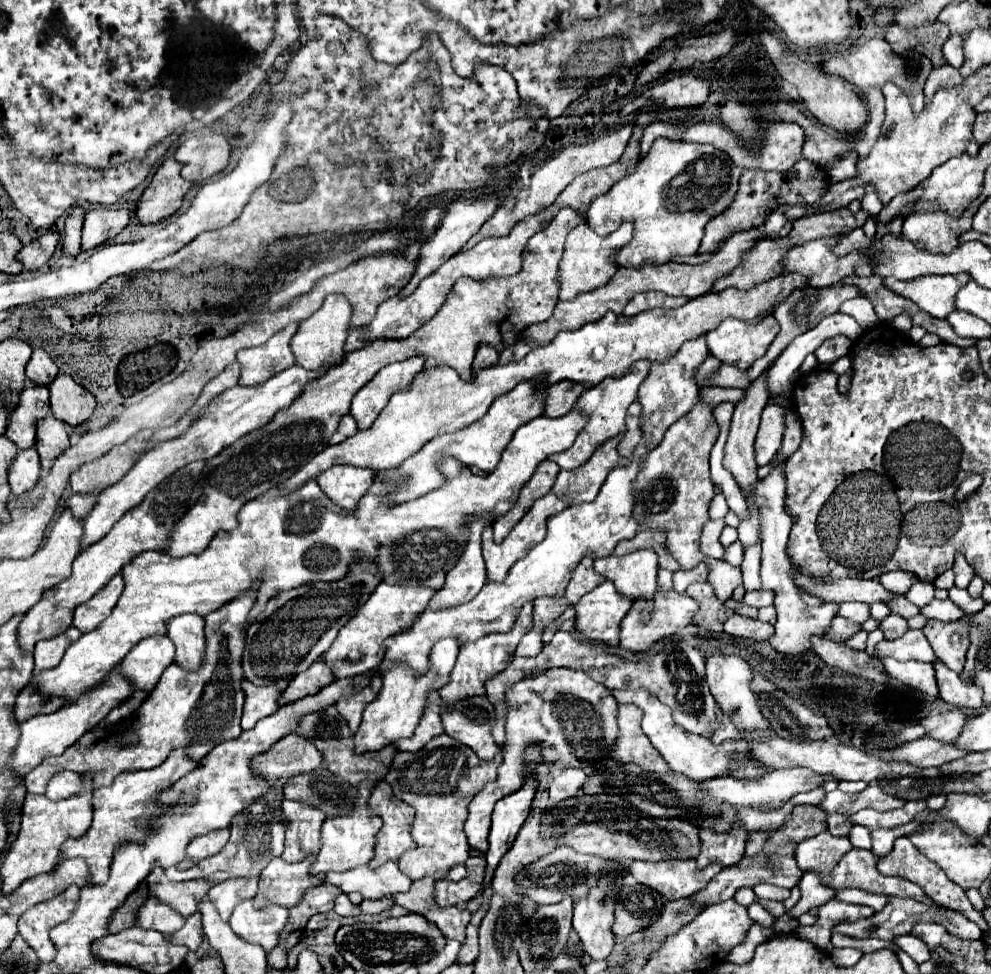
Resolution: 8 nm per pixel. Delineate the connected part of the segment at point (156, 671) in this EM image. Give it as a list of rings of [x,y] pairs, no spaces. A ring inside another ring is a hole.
[[[150,636],[142,640],[114,670],[132,684],[132,692],[152,692],[162,676],[162,672],[174,662],[174,644],[164,636]]]

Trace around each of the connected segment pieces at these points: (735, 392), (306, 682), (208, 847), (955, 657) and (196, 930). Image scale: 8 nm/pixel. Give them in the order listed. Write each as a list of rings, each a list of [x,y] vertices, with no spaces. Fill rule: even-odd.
[[[712,386],[712,388],[706,388],[702,392],[704,400],[710,404],[710,406],[718,406],[722,402],[732,402],[732,404],[738,404],[742,398],[744,398],[744,392],[738,390],[738,388],[718,388],[718,386]]]
[[[316,660],[306,672],[302,672],[302,674],[292,678],[292,682],[282,692],[278,702],[280,704],[290,704],[290,702],[294,702],[298,698],[306,698],[306,696],[318,694],[324,686],[328,686],[334,680],[336,680],[336,676],[332,676],[328,664],[324,664],[324,660]]]
[[[226,828],[226,830],[212,830],[212,832],[204,834],[204,836],[192,838],[190,844],[188,844],[188,848],[186,848],[184,860],[178,862],[178,868],[180,868],[180,870],[192,868],[192,866],[196,866],[200,860],[218,854],[218,852],[226,846],[228,838],[230,838],[230,830],[228,830],[228,828]]]
[[[964,616],[956,622],[928,620],[922,632],[930,640],[938,660],[952,670],[962,672],[966,662],[966,650],[970,646],[970,616]]]
[[[194,912],[192,916],[188,916],[186,924],[170,936],[172,944],[182,944],[182,946],[190,948],[192,952],[198,950],[202,940],[204,938],[202,938],[202,916],[200,916],[200,912]]]

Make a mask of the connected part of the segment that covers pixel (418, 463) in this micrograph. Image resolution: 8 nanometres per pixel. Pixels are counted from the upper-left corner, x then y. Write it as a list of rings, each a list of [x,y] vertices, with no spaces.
[[[518,384],[518,388],[514,388],[512,392],[494,400],[494,404],[486,412],[486,416],[482,416],[482,420],[476,420],[474,424],[470,424],[458,432],[448,432],[448,434],[436,436],[426,446],[422,446],[422,450],[418,450],[414,456],[406,458],[398,468],[376,470],[376,478],[386,488],[390,488],[382,500],[390,506],[394,506],[394,504],[398,506],[398,504],[410,502],[414,498],[420,498],[430,490],[440,488],[446,482],[446,476],[440,472],[440,464],[438,464],[442,458],[454,458],[454,460],[462,462],[462,466],[476,466],[484,472],[494,470],[496,464],[500,462],[502,450],[512,440],[518,426],[522,426],[542,414],[542,406],[544,406],[542,404],[542,390],[544,388],[534,390],[532,384]]]

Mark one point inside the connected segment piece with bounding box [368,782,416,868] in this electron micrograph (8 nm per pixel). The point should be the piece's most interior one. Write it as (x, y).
(394, 839)

